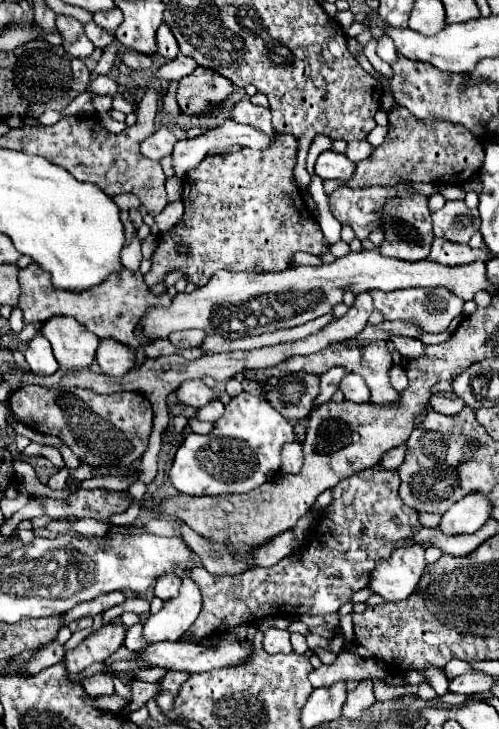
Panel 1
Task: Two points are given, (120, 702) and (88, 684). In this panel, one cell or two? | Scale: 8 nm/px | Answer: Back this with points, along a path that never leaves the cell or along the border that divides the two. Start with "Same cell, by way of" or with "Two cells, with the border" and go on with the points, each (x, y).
Two cells, with the border (93, 699), (100, 696), (109, 696), (115, 694)

